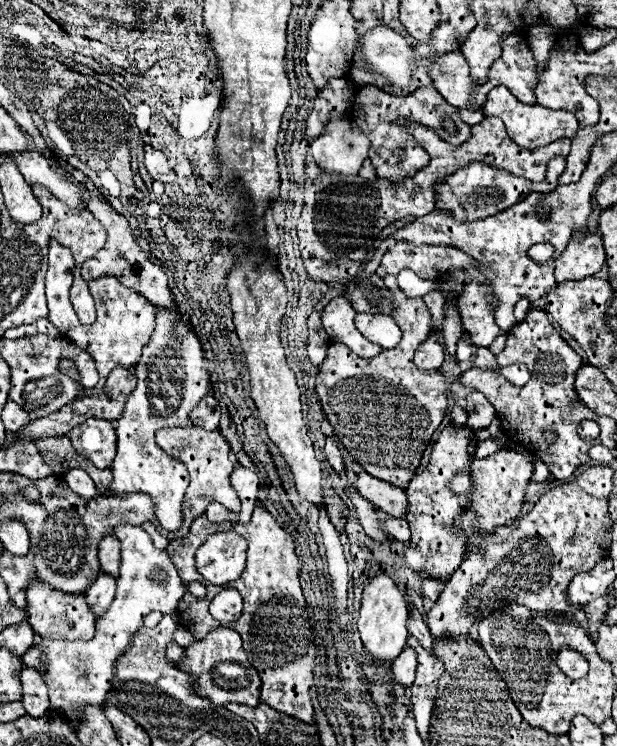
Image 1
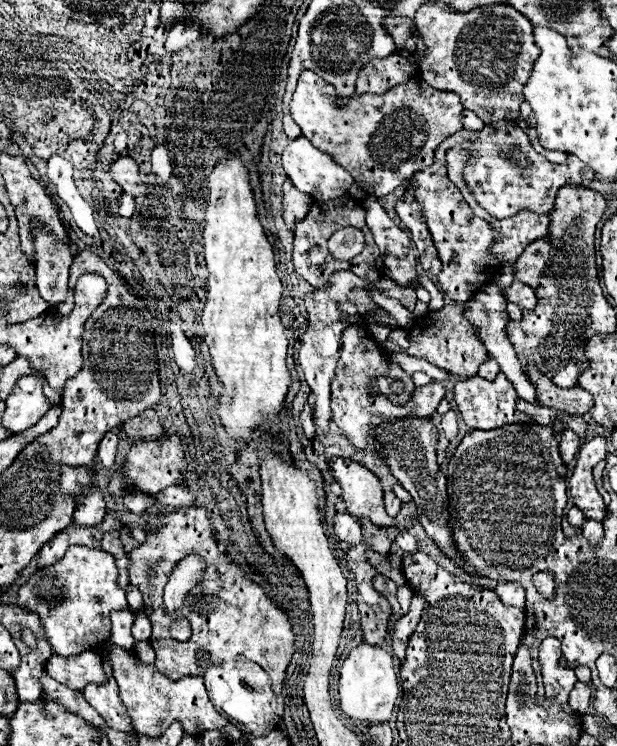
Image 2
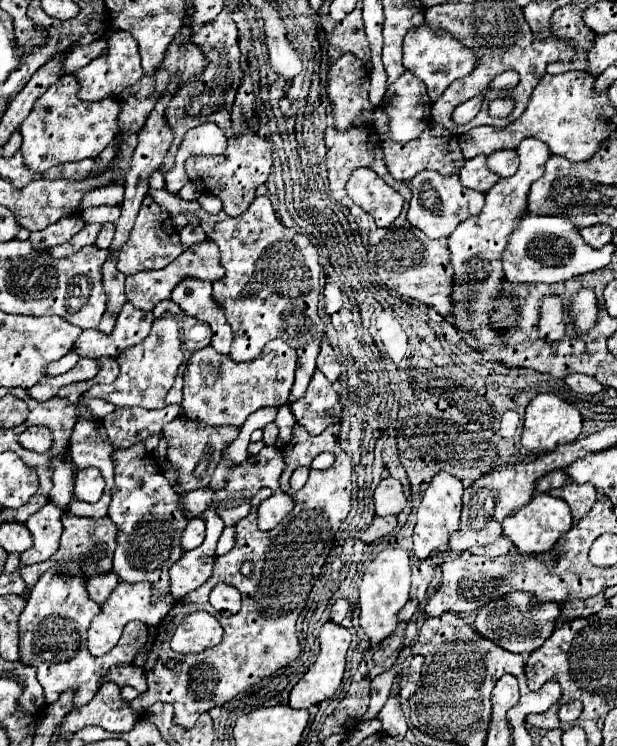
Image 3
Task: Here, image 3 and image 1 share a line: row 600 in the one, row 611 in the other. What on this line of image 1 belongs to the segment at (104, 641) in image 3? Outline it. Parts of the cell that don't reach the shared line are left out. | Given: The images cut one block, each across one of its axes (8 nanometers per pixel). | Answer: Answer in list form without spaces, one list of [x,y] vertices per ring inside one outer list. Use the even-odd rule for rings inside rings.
[[[120,524],[114,530],[114,536],[120,540],[120,576],[118,590],[112,606],[96,620],[96,636],[88,642],[68,642],[58,644],[56,640],[44,640],[40,646],[32,646],[24,656],[24,664],[40,670],[40,658],[46,662],[44,682],[50,688],[50,710],[56,710],[64,720],[70,714],[80,712],[86,706],[104,706],[110,682],[114,678],[114,660],[130,648],[134,632],[144,626],[144,616],[152,610],[162,614],[172,614],[178,606],[178,600],[186,592],[172,560],[164,550],[152,546],[148,534],[140,526]]]

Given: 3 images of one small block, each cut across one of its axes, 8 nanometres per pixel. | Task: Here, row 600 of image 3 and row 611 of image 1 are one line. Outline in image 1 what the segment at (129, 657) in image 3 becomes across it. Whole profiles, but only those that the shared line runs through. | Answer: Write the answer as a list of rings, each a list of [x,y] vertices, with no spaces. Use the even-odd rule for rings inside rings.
[[[40,580],[28,584],[26,590],[28,622],[36,634],[50,640],[92,640],[94,638],[94,612],[86,602],[86,594],[66,594]]]

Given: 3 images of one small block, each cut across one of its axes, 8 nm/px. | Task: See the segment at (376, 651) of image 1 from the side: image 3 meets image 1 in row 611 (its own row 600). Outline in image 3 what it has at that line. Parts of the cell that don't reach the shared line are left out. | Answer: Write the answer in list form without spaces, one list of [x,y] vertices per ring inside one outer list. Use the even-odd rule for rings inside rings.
[[[388,544],[378,556],[370,562],[362,576],[360,584],[360,624],[372,644],[382,642],[386,636],[390,636],[398,624],[398,610],[408,602],[410,594],[410,578],[412,578],[412,560],[410,554],[400,548]]]

